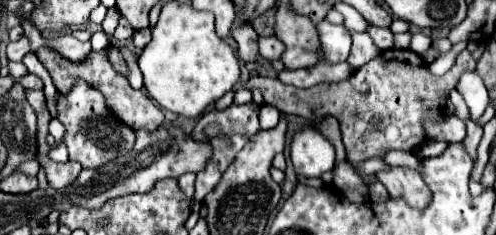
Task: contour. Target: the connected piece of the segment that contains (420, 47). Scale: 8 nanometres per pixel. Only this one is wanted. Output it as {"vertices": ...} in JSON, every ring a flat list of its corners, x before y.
{"vertices":[[411,25,409,31,411,33,410,49,419,55,423,54,431,46,432,39,417,26]]}

